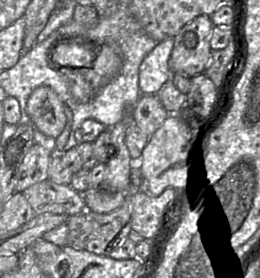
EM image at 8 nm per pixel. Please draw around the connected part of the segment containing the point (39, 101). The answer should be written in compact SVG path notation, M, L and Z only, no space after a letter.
M39 86L30 94L26 111L33 125L44 135L57 138L67 123L65 104L48 86Z

